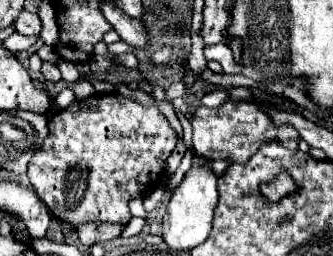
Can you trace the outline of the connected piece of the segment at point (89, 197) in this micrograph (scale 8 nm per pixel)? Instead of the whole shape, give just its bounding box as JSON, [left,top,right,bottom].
[28,92,176,226]

